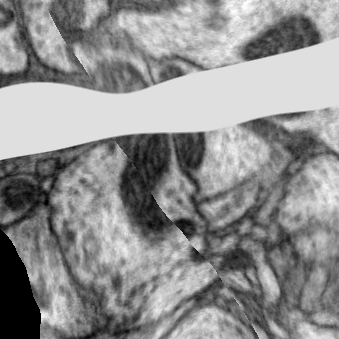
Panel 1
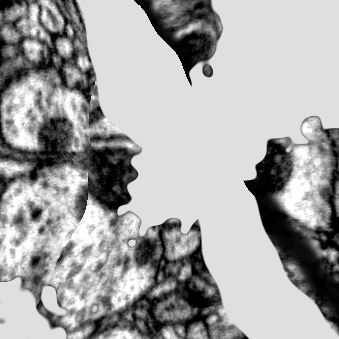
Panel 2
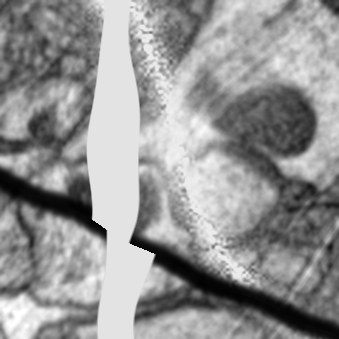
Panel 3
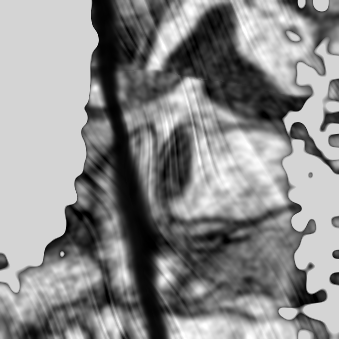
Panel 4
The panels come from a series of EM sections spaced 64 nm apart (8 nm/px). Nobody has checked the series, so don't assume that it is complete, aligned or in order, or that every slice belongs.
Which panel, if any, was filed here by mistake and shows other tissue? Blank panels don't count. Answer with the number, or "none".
none

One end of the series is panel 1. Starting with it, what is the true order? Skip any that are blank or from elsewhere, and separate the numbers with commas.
1, 2, 3, 4

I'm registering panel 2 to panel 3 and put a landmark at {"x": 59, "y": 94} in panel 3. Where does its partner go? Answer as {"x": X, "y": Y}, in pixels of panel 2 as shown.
{"x": 66, "y": 107}

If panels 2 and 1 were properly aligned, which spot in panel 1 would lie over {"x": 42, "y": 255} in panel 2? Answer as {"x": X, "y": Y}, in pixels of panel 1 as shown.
{"x": 97, "y": 226}

